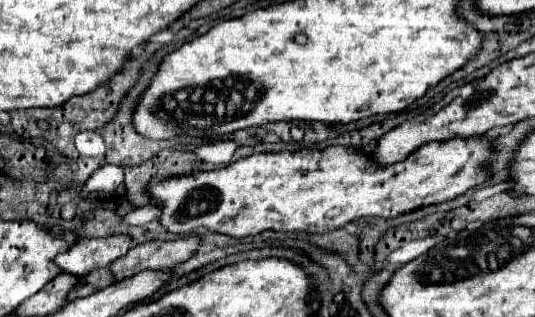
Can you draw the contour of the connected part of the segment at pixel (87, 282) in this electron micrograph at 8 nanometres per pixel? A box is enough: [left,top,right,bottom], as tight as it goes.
[72,268,114,298]

